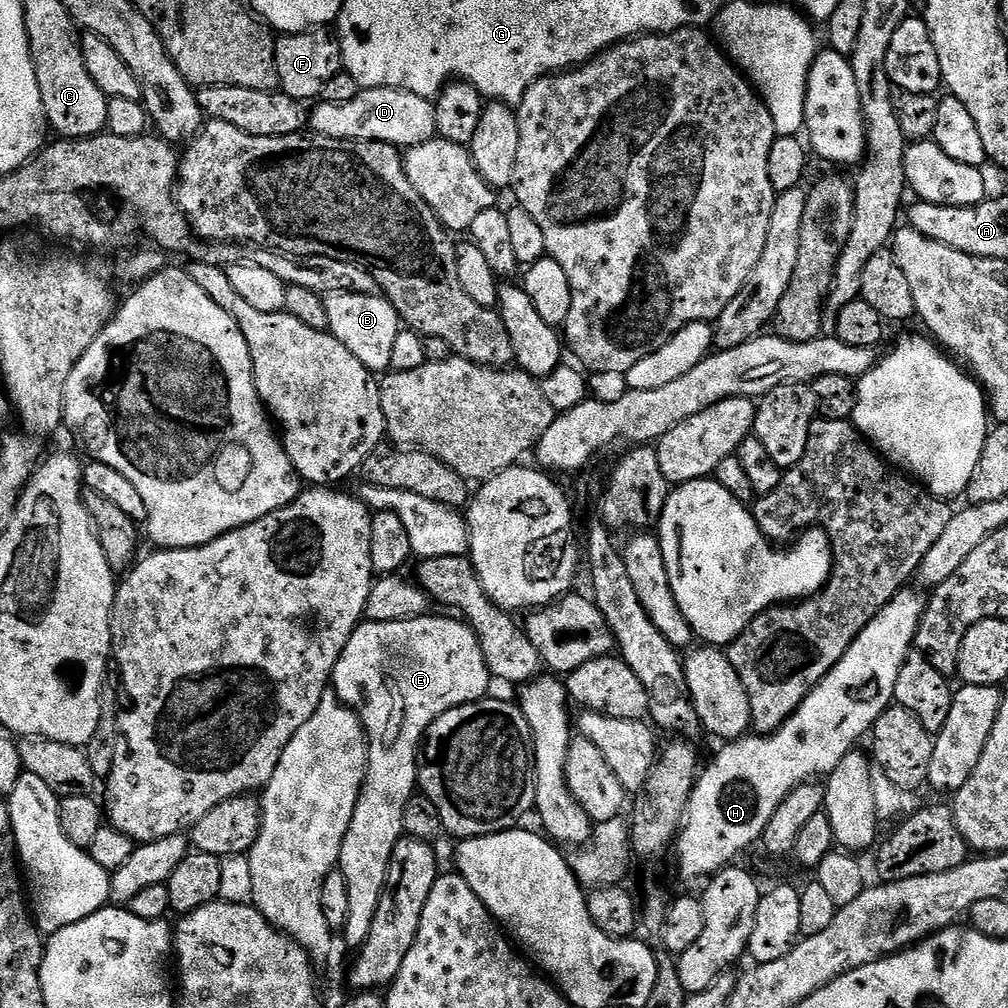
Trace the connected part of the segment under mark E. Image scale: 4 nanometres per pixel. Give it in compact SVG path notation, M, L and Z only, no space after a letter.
M429 614L419 616L413 620L406 622L361 622L354 630L354 634L350 634L350 642L346 642L346 646L342 650L342 654L338 658L338 662L332 671L330 681L331 687L334 689L334 695L338 697L345 706L351 708L355 712L358 719L362 722L364 732L368 735L368 769L366 770L366 778L364 785L360 791L360 797L356 803L354 810L354 818L350 818L350 826L346 830L346 838L342 842L342 850L340 851L340 862L338 870L346 878L346 891L350 898L350 911L346 914L346 926L342 933L342 939L352 947L352 950L359 950L366 942L366 938L370 934L370 925L374 922L374 914L378 914L378 902L382 898L382 890L386 882L386 870L390 866L390 854L394 854L394 846L404 836L404 827L402 826L402 810L406 810L406 802L410 802L410 798L417 795L418 781L416 779L416 754L420 751L420 745L424 739L424 734L428 727L433 724L442 713L448 712L451 708L457 708L463 704L473 704L475 700L483 700L489 695L488 687L494 684L494 677L488 672L486 660L482 656L482 648L479 646L479 640L472 632L472 629L465 623L463 619L451 620L448 616L435 616Z

